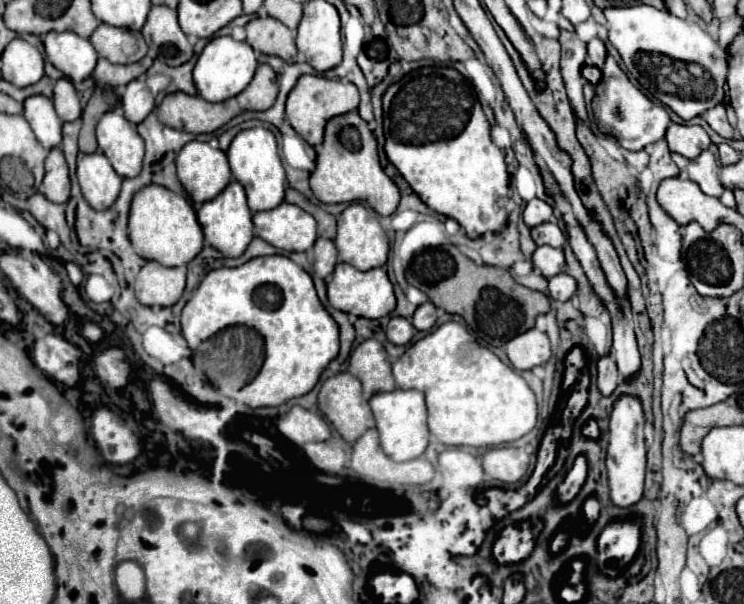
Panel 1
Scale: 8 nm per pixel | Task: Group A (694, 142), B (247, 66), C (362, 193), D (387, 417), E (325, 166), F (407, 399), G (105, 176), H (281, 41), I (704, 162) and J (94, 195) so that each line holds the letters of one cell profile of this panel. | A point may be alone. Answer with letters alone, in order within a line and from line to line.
A
B
C E
D F
G J
H
I

